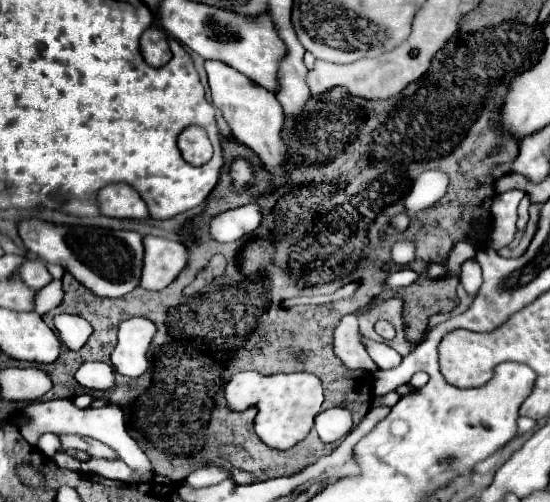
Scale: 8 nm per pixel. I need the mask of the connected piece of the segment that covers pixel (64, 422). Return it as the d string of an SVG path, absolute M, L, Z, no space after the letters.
M43 400L43 402L31 402L23 412L21 412L21 424L19 424L21 436L31 442L31 446L37 444L41 434L85 434L89 438L95 438L109 448L113 448L119 458L135 472L131 482L149 482L151 480L151 462L149 458L141 452L141 448L135 444L135 440L129 436L123 411L115 404L107 404L103 408L77 408L71 400Z

